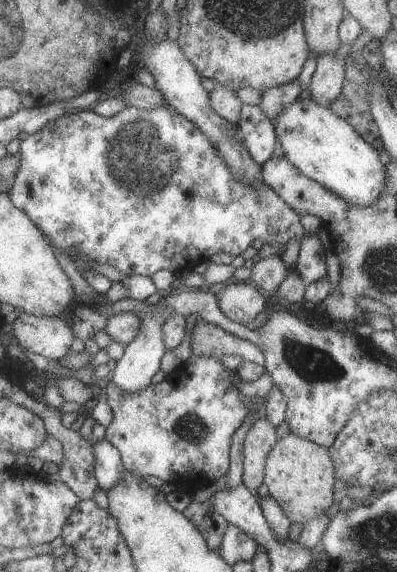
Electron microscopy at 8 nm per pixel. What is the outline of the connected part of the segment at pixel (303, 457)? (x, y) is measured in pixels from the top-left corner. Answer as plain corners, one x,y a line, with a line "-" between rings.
292,433
276,439
265,461
263,484
291,523
304,524
325,513
334,500
335,479
328,449

